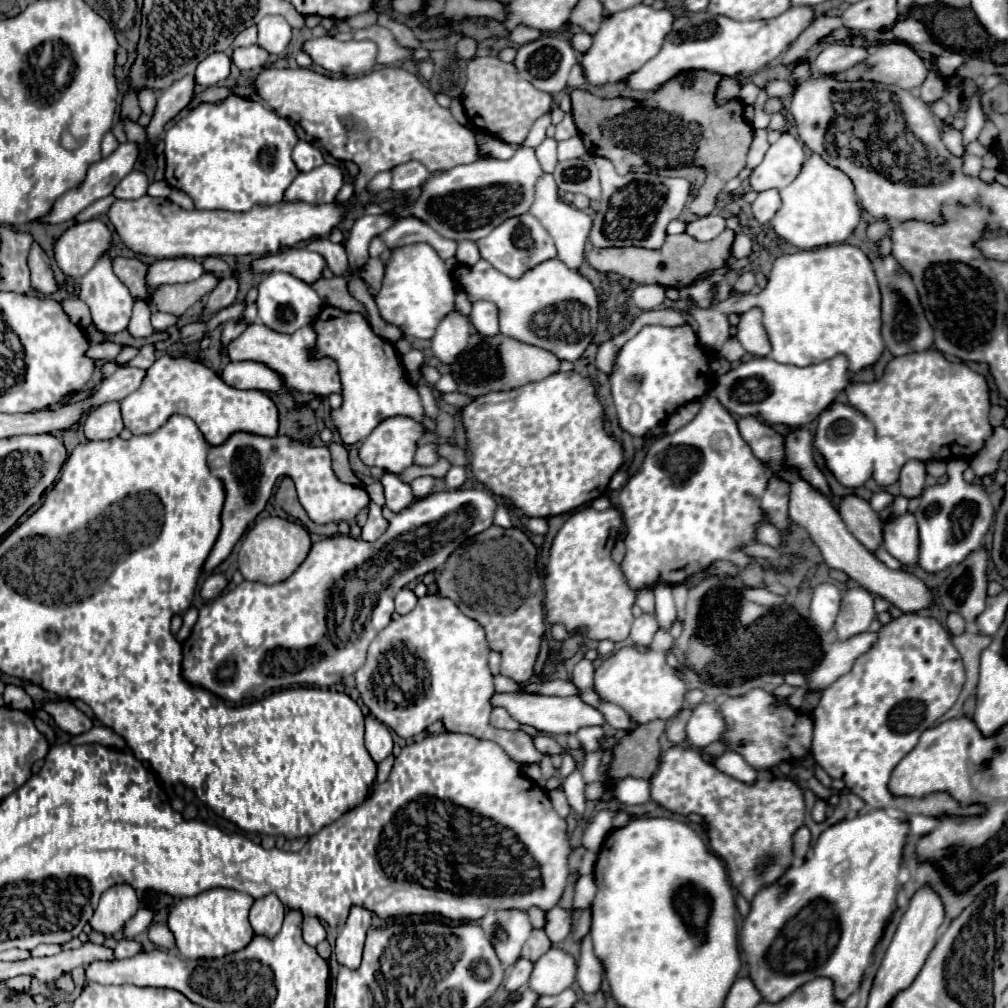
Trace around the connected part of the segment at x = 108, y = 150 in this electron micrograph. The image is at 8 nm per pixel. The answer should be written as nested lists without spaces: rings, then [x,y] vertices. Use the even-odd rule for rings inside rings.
[[[109,131],[103,138],[102,143],[101,143],[101,154],[102,157],[108,157],[112,152],[114,152],[119,143],[116,140],[115,136],[111,131]]]

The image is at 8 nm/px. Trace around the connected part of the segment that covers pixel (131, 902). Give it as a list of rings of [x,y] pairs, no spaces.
[[[114,885],[100,897],[100,903],[90,919],[94,931],[112,937],[138,911],[138,897],[130,885]]]

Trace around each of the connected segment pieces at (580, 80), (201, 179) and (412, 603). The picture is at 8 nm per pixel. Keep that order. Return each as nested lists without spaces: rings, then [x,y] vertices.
[[[577,63],[577,68],[571,70],[571,76],[568,79],[568,86],[571,88],[584,88],[586,77],[580,63]]]
[[[232,95],[220,103],[202,103],[186,117],[178,119],[166,131],[166,181],[170,187],[184,191],[192,197],[196,209],[226,209],[248,211],[252,205],[274,205],[284,199],[284,191],[300,173],[292,161],[292,149],[298,143],[294,125],[268,109],[260,101],[250,101],[240,95]]]
[[[402,589],[398,595],[396,595],[396,613],[398,615],[408,615],[414,607],[416,607],[416,595],[408,589]]]

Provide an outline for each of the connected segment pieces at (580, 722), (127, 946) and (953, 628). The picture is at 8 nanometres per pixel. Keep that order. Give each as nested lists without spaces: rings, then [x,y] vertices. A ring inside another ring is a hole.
[[[494,693],[492,705],[504,707],[518,723],[528,723],[536,727],[540,733],[550,733],[550,735],[568,735],[576,733],[582,727],[596,727],[604,725],[606,717],[592,705],[584,703],[580,697],[546,697],[546,695],[518,695],[518,693]]]
[[[122,939],[122,941],[118,941],[118,945],[116,945],[116,949],[114,949],[114,953],[116,953],[118,959],[134,957],[134,955],[140,953],[140,951],[142,951],[142,945],[140,945],[138,941],[134,941],[134,939]]]
[[[950,613],[946,625],[948,625],[948,631],[950,631],[952,635],[960,635],[960,633],[964,633],[964,629],[966,629],[966,623],[964,623],[964,619],[960,617],[960,613]]]

